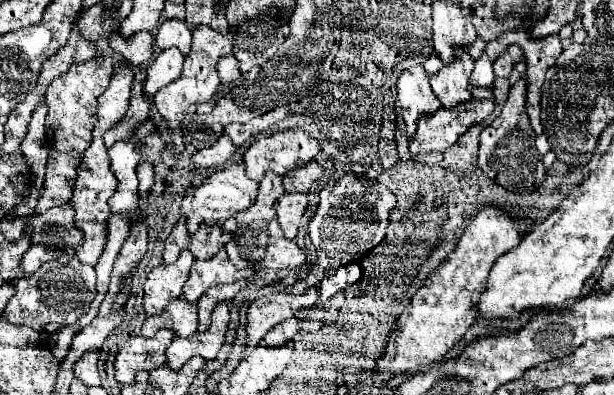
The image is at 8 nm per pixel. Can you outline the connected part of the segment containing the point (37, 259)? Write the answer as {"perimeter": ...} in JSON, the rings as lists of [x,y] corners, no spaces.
{"perimeter":[[[30,246],[30,250],[26,250],[26,254],[22,256],[22,270],[24,274],[34,274],[46,260],[50,258],[56,258],[58,252],[54,250],[48,250],[44,246]]]}

